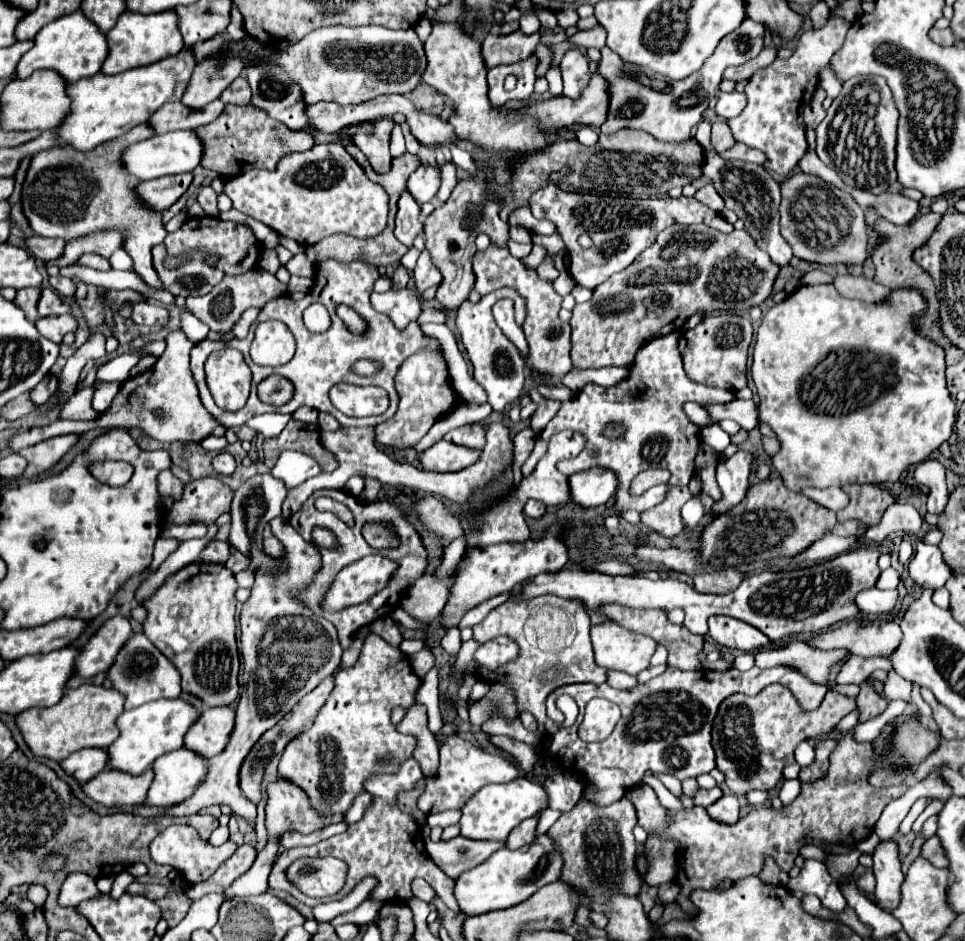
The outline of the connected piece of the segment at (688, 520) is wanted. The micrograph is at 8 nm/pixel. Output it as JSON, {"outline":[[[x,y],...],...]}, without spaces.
{"outline":[[[695,495],[691,501],[687,501],[683,505],[683,511],[681,511],[681,517],[683,517],[683,523],[685,523],[685,529],[689,533],[693,533],[697,529],[697,521],[701,521],[703,517],[703,505],[699,501],[699,495]]]}

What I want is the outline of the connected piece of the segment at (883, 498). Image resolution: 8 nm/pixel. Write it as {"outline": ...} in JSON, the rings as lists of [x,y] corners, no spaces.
{"outline":[[[847,485],[843,487],[849,493],[849,505],[837,511],[839,521],[859,519],[867,527],[877,525],[889,505],[895,503],[895,497],[889,491],[883,491],[879,485]]]}

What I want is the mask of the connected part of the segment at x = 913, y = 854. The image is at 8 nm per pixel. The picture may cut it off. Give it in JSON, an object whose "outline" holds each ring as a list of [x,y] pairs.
{"outline":[[[920,833],[916,834],[916,838],[913,842],[910,853],[905,857],[902,862],[903,869],[908,869],[911,863],[920,855],[921,846],[924,840],[922,839]]]}

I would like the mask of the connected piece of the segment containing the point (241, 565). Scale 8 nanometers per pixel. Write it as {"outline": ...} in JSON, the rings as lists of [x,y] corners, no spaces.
{"outline":[[[233,549],[233,551],[231,551],[229,561],[225,563],[225,567],[227,567],[229,571],[233,571],[233,573],[245,571],[245,569],[247,569],[247,557],[245,557],[245,555],[241,555],[241,553],[237,553],[237,549]]]}

